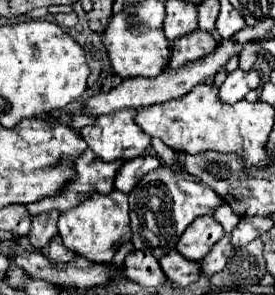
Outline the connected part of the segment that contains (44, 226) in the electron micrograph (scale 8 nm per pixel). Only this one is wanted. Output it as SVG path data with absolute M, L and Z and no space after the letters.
M49 211L33 217L33 227L29 233L29 241L33 249L41 251L57 235L57 217L59 217L59 211Z

